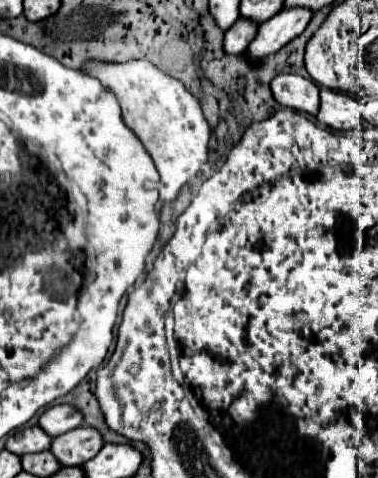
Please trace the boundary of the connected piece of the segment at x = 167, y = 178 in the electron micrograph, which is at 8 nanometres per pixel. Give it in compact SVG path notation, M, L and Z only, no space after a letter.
M91 59L85 61L81 71L99 79L101 85L117 97L125 125L137 135L155 161L161 175L159 207L175 201L181 187L187 185L201 171L201 165L209 161L211 127L201 111L201 101L189 93L179 79L169 77L147 59L131 59L125 63Z

